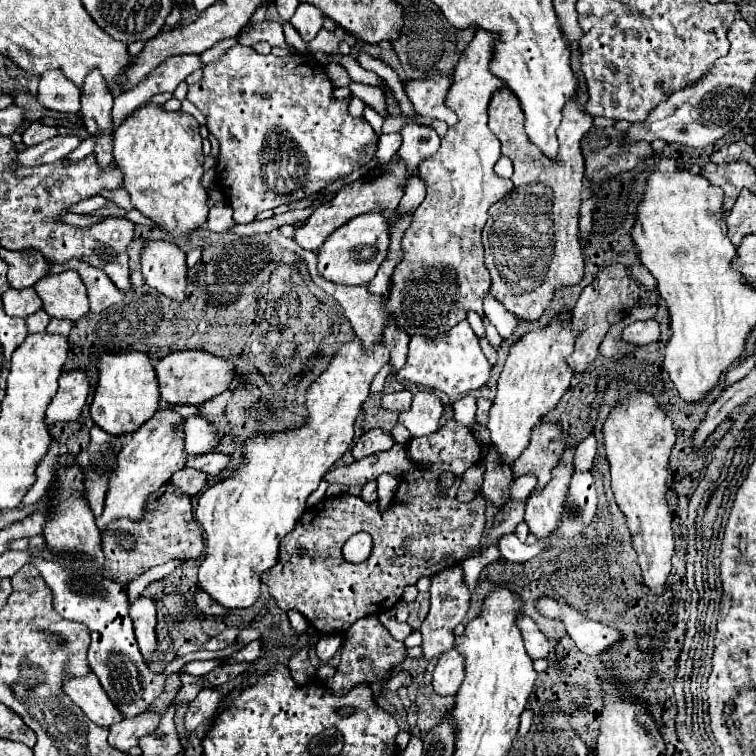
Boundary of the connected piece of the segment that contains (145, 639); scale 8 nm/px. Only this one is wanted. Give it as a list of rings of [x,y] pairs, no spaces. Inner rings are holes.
[[[140,598],[132,602],[130,606],[130,618],[134,622],[136,640],[140,646],[140,652],[146,662],[152,660],[152,656],[158,652],[156,642],[156,608],[150,598]]]

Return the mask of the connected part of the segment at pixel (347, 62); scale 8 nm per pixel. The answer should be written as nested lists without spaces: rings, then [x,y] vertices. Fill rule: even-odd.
[[[342,56],[338,60],[338,64],[346,66],[346,72],[350,74],[352,82],[360,82],[360,84],[368,84],[368,86],[378,86],[378,88],[382,88],[382,92],[386,92],[386,86],[382,82],[382,78],[378,74],[374,74],[374,72],[364,70],[352,56]]]

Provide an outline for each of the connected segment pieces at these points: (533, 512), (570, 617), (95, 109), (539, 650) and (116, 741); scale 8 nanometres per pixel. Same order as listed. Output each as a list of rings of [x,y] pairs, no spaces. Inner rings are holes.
[[[574,448],[566,450],[566,458],[562,458],[562,466],[554,470],[554,478],[550,480],[550,486],[528,498],[524,522],[528,524],[530,534],[534,534],[536,540],[548,540],[562,522],[562,510],[564,510],[570,478],[574,472],[572,458],[574,458]]]
[[[540,598],[536,608],[548,618],[560,618],[578,650],[588,656],[600,656],[622,640],[622,634],[616,628],[588,620],[568,604],[560,604],[550,598]]]
[[[90,74],[86,78],[82,90],[82,114],[84,128],[88,134],[96,136],[94,156],[102,170],[114,166],[112,142],[114,142],[114,122],[112,122],[112,94],[106,94],[106,86],[102,86],[102,74]]]
[[[522,616],[522,618],[518,618],[518,628],[522,632],[522,638],[524,638],[524,646],[526,646],[528,656],[532,660],[548,658],[550,644],[548,644],[546,636],[540,632],[540,628],[536,626],[536,622],[530,616]]]
[[[146,710],[134,718],[126,718],[118,724],[114,724],[114,728],[110,728],[110,738],[108,742],[112,746],[116,746],[118,750],[130,750],[132,746],[138,746],[138,740],[146,734],[152,734],[160,724],[160,714]]]

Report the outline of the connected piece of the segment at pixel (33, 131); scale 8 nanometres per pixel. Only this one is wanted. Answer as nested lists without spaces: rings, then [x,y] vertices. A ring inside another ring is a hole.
[[[30,124],[24,134],[22,134],[22,140],[26,146],[36,146],[44,140],[50,140],[58,134],[58,130],[54,126],[46,126],[46,124]]]

